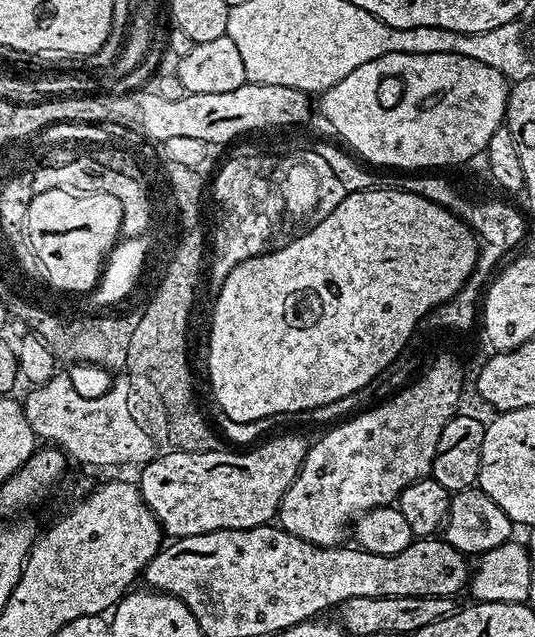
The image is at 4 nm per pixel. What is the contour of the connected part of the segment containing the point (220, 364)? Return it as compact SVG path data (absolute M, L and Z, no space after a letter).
M370 189L368 191L350 190L348 194L346 194L343 202L341 202L327 217L323 217L323 221L319 221L316 225L310 227L308 231L290 239L285 246L267 251L263 255L256 255L247 261L243 261L239 265L235 265L235 269L231 269L231 273L228 277L219 284L218 291L221 292L218 293L217 300L213 303L213 324L209 327L209 383L213 386L213 395L217 398L218 405L221 406L222 412L220 414L224 416L224 418L237 422L253 422L256 419L264 419L266 421L272 420L272 415L293 415L296 411L311 413L316 407L334 403L335 401L339 401L341 397L347 397L348 394L355 393L357 389L363 389L373 378L379 377L380 373L391 365L393 359L396 359L398 352L411 342L414 338L413 330L416 329L417 322L419 322L425 314L428 313L429 315L433 313L441 303L445 303L449 299L452 299L453 296L459 293L461 287L465 286L465 283L469 279L469 275L472 274L477 264L479 252L478 238L472 228L464 219L458 219L457 216L451 214L447 208L440 207L440 205L433 203L430 199L424 199L410 191L399 191L396 189L390 189L390 191L381 190L382 189Z

